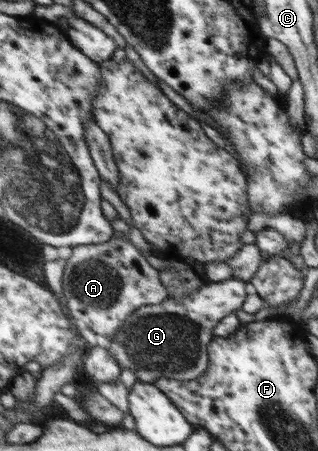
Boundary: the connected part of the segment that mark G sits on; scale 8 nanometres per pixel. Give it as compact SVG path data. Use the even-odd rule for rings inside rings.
M230 278L226 281L211 282L187 298L170 298L163 304L145 306L129 318L121 332L117 333L112 340L109 338L109 349L123 368L129 368L137 375L138 381L156 383L162 378L195 380L202 377L210 368L210 344L217 337L216 328L224 318L237 310L244 309L249 297L245 281Z

